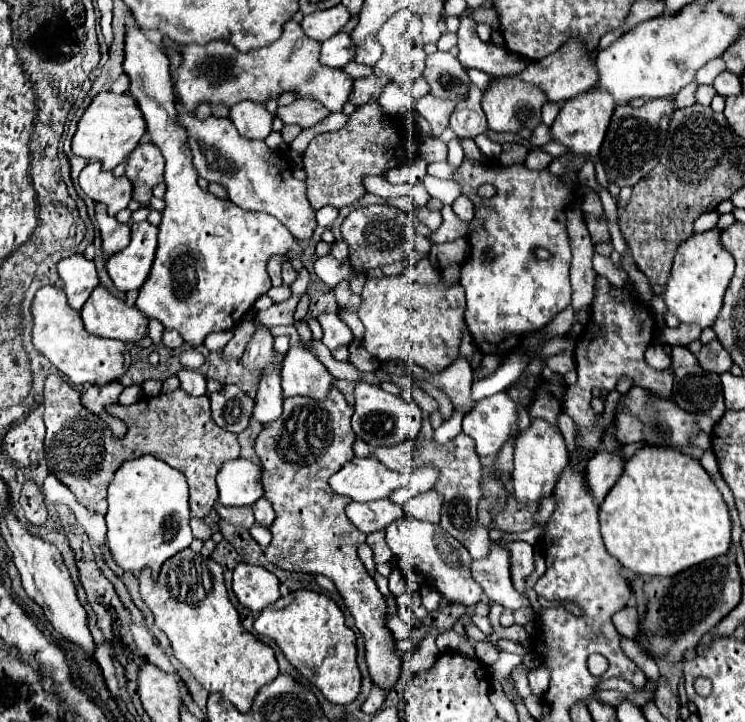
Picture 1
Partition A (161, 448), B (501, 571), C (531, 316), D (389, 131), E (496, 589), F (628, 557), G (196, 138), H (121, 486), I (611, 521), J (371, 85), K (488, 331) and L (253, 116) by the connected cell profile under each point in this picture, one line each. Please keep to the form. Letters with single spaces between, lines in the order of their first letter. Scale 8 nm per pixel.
A
B E
C K
D
F I
G
H
J
L

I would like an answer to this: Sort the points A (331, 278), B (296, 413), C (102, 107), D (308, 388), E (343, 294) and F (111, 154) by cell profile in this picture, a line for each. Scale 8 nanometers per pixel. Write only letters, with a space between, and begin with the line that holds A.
A
B
C F
D
E

